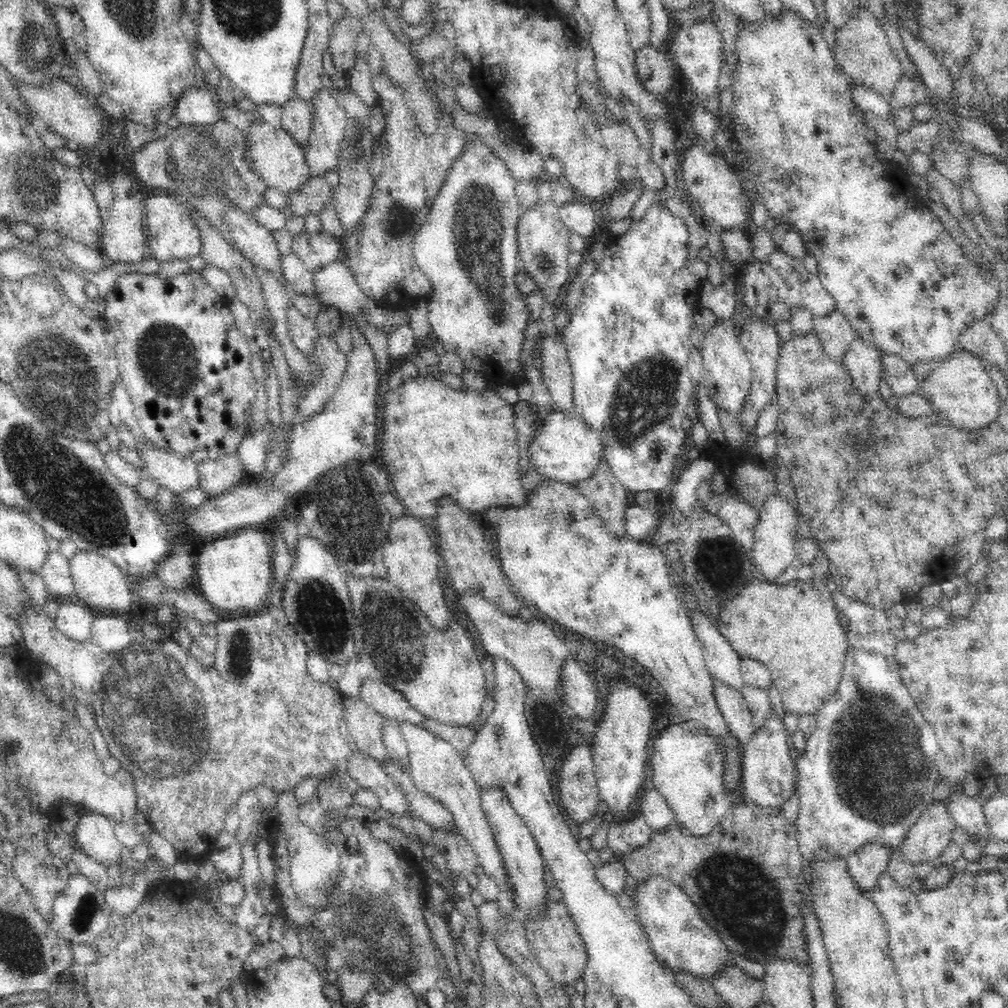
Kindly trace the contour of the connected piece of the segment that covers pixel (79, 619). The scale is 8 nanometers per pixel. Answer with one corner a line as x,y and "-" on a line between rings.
59,600
55,625
74,641
88,641
91,638
91,626
96,620
94,612
74,600

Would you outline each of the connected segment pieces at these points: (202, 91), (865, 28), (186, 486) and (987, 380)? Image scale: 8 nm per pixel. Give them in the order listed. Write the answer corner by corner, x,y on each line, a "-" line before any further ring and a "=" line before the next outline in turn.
192,86
185,90
174,105
174,114
182,127
216,126
222,105
210,89
=
868,9
860,10
846,28
838,27
835,34
834,57
842,73
845,73
851,82
868,86
880,98
892,100
894,90
902,78
900,60
894,55
894,50
888,44
886,32
880,28
878,19
=
153,444
138,449
146,465
146,470
140,470
143,478
156,481
160,488
170,489
176,496
200,488
197,462
=
955,350
937,362
922,382
922,394
934,404
938,414
950,419
954,426
966,430
989,428
1002,414
1002,396
988,374
987,364
980,357
963,350

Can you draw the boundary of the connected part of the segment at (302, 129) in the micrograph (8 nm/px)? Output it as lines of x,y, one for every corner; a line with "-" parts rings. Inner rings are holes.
296,97
281,110
281,127
296,141
308,144
314,122
314,103
311,99

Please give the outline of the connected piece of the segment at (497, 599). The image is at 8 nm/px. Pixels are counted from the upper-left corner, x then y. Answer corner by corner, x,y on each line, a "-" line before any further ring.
442,498
435,529
438,533
437,546
440,558
446,567
448,580
454,584
459,596
462,594
477,594
497,606
504,614
516,618
524,604
520,596
511,586
500,568
500,560
494,558
492,546
488,544
484,531
478,523
478,518
464,512
451,498

